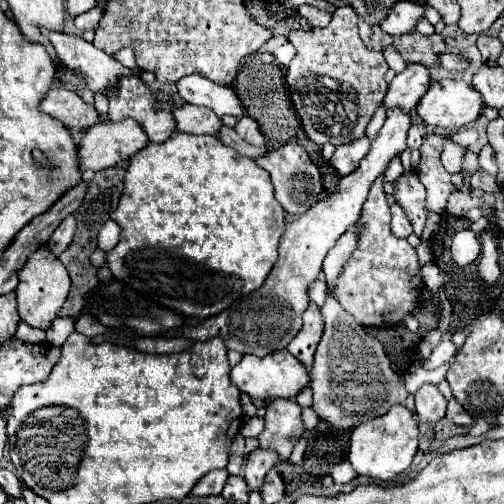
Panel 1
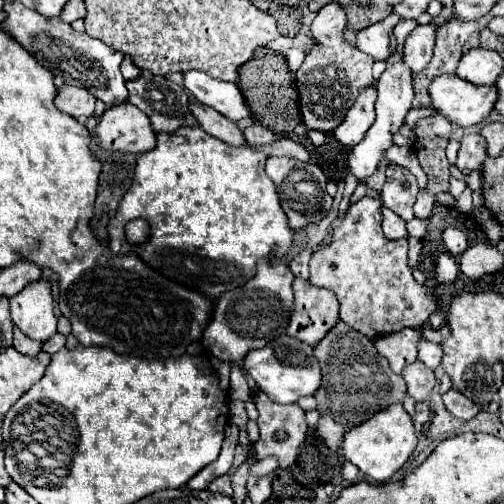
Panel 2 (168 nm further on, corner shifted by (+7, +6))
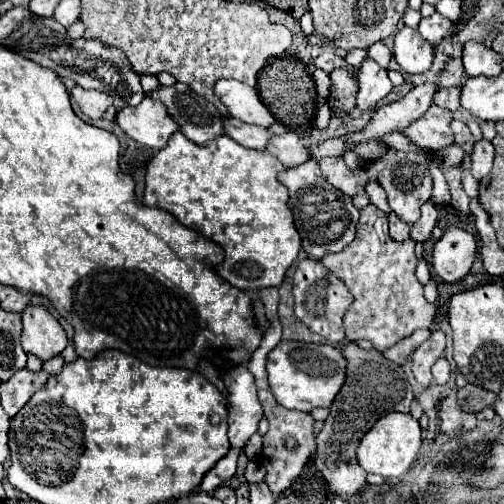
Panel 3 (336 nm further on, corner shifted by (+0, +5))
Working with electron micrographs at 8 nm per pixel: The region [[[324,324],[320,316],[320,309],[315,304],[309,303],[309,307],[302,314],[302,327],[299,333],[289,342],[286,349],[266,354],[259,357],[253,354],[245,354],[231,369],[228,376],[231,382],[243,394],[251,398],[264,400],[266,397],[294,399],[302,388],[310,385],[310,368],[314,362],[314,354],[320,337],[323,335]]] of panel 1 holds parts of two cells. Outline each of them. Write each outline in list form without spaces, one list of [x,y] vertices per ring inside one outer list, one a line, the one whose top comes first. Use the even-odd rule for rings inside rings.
[[[309,303],[309,307],[302,314],[302,327],[299,333],[289,342],[286,349],[306,369],[310,369],[314,362],[314,354],[320,337],[323,335],[324,324],[320,316],[320,309],[315,304]]]
[[[287,349],[263,357],[245,354],[239,363],[230,369],[228,376],[239,391],[259,400],[266,397],[294,399],[302,388],[310,385],[310,369],[303,367],[303,364],[299,363]]]

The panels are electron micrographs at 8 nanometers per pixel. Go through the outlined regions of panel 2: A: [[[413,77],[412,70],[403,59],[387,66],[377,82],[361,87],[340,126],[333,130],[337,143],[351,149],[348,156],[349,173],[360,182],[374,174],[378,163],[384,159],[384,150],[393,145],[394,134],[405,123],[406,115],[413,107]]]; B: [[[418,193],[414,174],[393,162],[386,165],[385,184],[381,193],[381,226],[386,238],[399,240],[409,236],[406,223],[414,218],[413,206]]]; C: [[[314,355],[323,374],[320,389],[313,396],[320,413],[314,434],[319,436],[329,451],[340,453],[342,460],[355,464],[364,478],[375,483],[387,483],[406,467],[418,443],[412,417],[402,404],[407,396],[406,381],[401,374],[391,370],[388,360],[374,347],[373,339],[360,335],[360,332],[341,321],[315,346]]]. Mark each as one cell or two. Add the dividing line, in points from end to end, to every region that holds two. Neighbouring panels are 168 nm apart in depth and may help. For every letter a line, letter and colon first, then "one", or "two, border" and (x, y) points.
A: two, border (375, 83), (374, 120), (362, 139), (351, 149)
B: two, border (383, 206), (385, 205), (394, 211), (406, 222)
C: two, border (401, 403), (397, 402), (388, 405), (352, 427), (343, 436), (340, 452)

